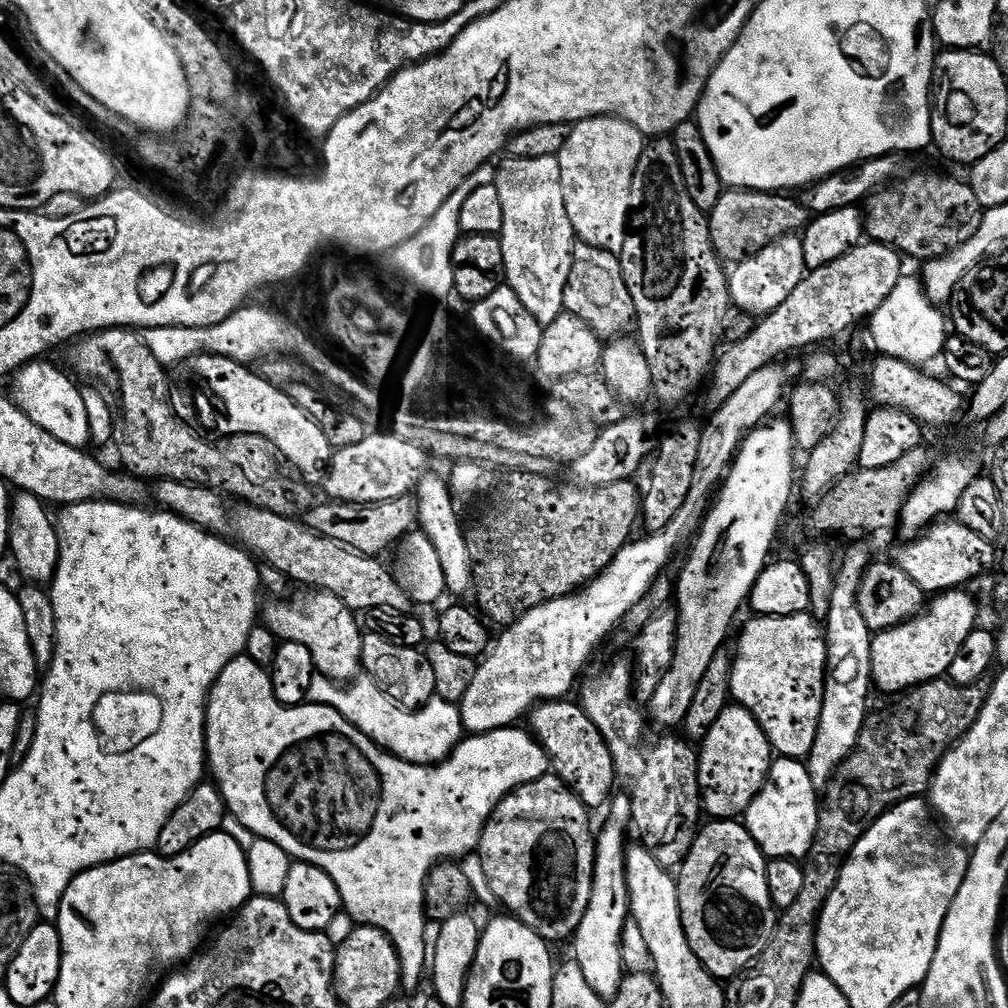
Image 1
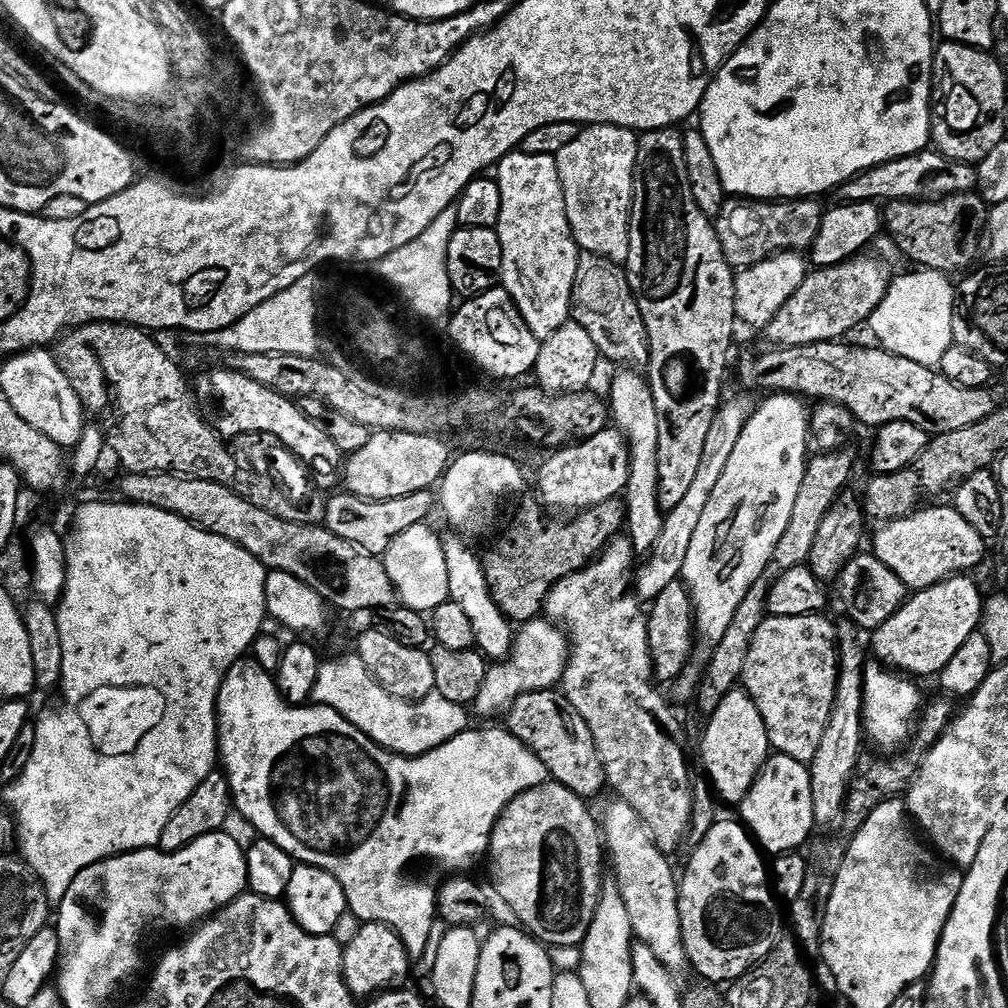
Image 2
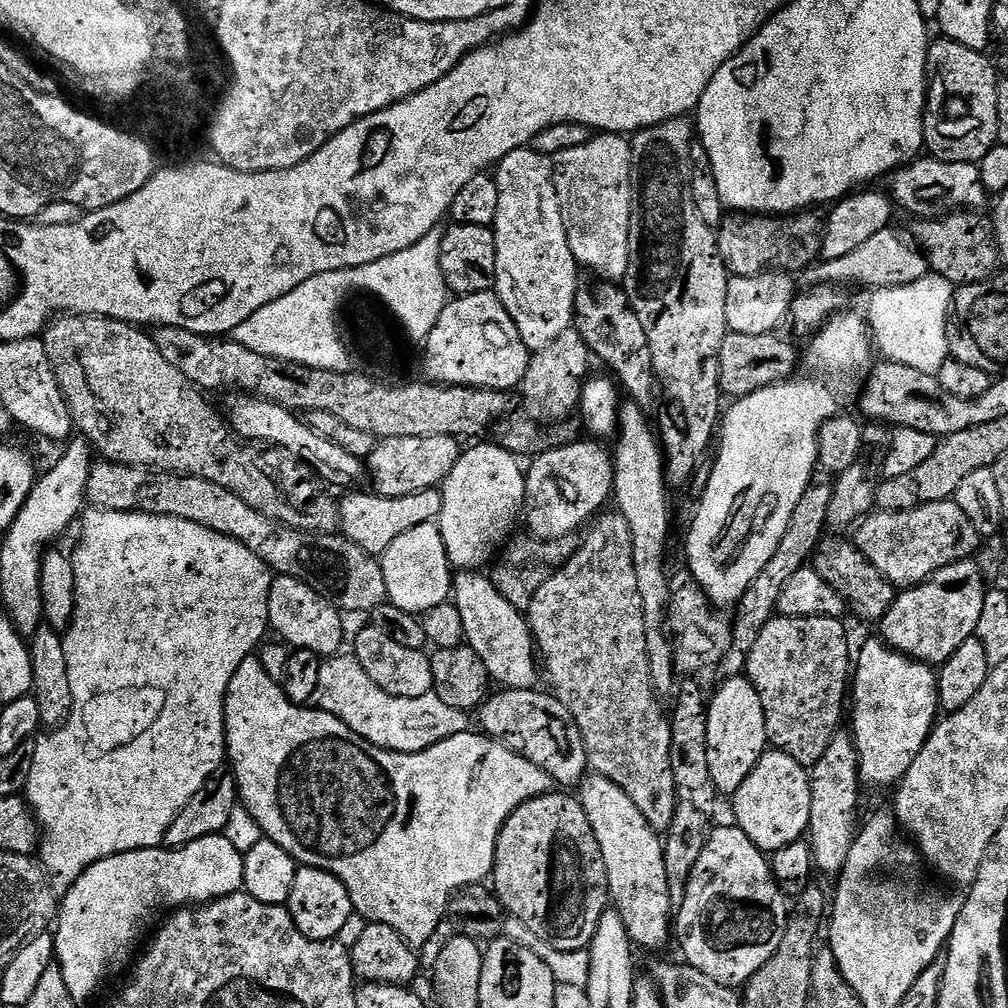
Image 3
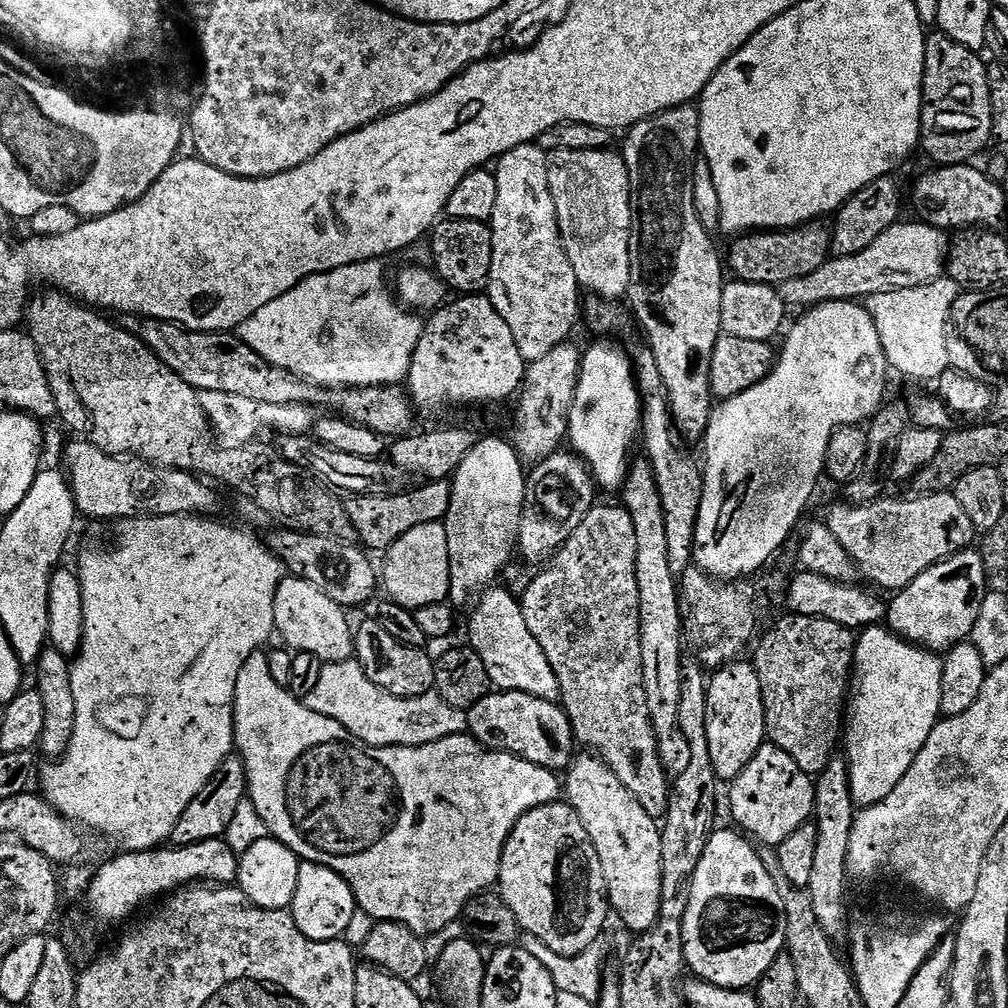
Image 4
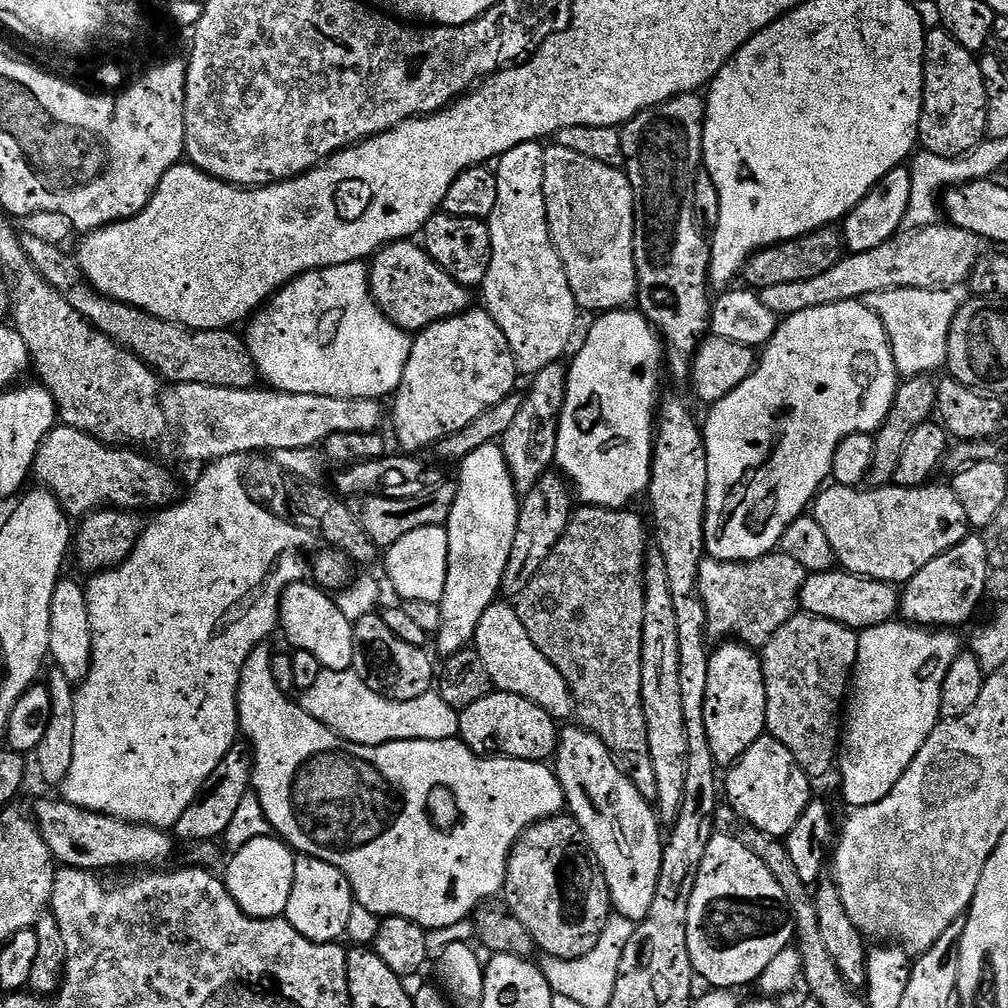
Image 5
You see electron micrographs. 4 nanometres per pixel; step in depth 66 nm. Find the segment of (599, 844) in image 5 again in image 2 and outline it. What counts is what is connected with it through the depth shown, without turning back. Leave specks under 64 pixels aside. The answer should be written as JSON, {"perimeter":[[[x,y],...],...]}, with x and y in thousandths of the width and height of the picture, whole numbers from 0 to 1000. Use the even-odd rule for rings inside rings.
{"perimeter":[[[608,793],[608,798],[597,810],[597,832],[605,846],[605,861],[611,864],[609,874],[615,880],[617,892],[621,895],[621,901],[625,905],[627,916],[627,928],[634,936],[645,938],[653,949],[653,954],[661,958],[666,964],[678,965],[678,960],[684,959],[683,947],[677,935],[677,919],[675,918],[675,883],[673,880],[672,866],[667,866],[667,857],[660,846],[653,843],[653,839],[647,834],[647,828],[643,826],[643,820],[637,815],[637,812],[620,794]]]}

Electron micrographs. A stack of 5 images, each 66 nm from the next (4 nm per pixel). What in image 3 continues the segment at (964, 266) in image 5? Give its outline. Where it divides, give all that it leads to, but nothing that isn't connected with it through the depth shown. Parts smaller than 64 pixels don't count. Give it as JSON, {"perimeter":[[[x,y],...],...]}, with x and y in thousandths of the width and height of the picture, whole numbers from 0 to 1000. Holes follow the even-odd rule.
{"perimeter":[[[882,224],[871,228],[867,236],[862,236],[856,244],[851,244],[851,248],[846,248],[836,256],[814,257],[805,266],[799,266],[793,271],[793,281],[798,284],[854,282],[855,285],[861,286],[860,288],[868,288],[903,284],[903,280],[911,280],[915,275],[922,273],[921,256],[904,237],[896,238],[887,227],[888,225]]]}

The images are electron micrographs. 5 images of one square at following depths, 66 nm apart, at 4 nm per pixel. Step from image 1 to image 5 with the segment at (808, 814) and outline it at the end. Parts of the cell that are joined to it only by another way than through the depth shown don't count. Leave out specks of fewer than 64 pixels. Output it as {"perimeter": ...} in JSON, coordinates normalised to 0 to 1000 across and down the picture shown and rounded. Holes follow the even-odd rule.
{"perimeter":[[[761,728],[754,730],[752,736],[748,736],[748,740],[744,740],[744,744],[740,744],[740,748],[736,748],[736,752],[721,766],[722,775],[719,773],[716,778],[721,797],[736,813],[765,829],[781,830],[808,790],[807,779],[788,748],[784,748],[776,736]]]}

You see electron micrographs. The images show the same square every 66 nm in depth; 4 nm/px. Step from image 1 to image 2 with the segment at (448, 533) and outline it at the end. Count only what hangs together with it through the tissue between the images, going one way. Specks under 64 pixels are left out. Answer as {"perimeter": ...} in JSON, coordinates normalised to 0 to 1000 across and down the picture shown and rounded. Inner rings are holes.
{"perimeter":[[[451,530],[439,533],[442,552],[443,572],[445,573],[445,591],[447,598],[458,601],[462,613],[466,613],[466,621],[470,624],[471,642],[479,647],[488,657],[501,654],[508,645],[510,634],[510,619],[491,597],[488,596],[486,581],[482,577],[480,562],[475,551],[464,548],[459,535]]]}

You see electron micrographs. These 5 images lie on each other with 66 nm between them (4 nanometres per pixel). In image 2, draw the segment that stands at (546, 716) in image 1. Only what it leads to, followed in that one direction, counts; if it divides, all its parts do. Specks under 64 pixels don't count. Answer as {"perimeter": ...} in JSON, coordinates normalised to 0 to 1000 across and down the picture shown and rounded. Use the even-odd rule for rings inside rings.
{"perimeter":[[[552,685],[519,688],[503,703],[503,710],[503,725],[527,742],[551,777],[580,792],[588,792],[595,785],[600,785],[599,757],[593,748],[593,740],[589,740],[589,728],[585,728],[581,712],[565,700],[559,688]]]}

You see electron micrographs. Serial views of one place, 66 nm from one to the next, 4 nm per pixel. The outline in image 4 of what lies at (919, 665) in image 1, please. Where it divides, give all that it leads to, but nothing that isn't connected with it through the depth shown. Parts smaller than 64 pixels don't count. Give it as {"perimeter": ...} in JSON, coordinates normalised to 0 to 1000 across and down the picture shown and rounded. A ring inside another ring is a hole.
{"perimeter":[[[971,547],[947,548],[942,554],[923,562],[907,577],[888,588],[879,603],[879,619],[904,639],[912,639],[922,647],[939,648],[948,639],[955,639],[963,632],[975,594],[982,586],[982,572],[975,561]]]}

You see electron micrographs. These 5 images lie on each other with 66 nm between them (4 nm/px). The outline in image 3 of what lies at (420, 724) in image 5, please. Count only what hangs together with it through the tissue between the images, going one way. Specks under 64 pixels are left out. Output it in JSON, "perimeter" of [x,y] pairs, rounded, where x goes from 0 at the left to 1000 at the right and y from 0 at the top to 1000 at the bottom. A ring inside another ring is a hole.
{"perimeter":[[[334,649],[320,656],[310,698],[316,705],[331,708],[331,712],[343,716],[343,720],[347,720],[347,724],[351,724],[351,728],[360,734],[388,746],[418,746],[450,728],[465,725],[465,707],[442,700],[432,686],[419,688],[419,692],[388,690],[367,677],[367,669],[359,665],[352,650],[341,650]]]}

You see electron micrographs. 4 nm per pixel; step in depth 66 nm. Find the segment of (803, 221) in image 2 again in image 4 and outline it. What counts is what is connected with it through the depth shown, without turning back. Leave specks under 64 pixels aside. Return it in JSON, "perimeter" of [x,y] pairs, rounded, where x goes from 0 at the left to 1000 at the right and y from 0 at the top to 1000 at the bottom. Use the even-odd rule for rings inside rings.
{"perimeter":[[[807,220],[804,222],[795,222],[792,226],[780,226],[777,228],[751,228],[741,232],[734,232],[729,235],[730,238],[720,250],[720,262],[724,267],[725,273],[730,278],[739,278],[741,282],[764,282],[773,284],[788,276],[800,276],[800,272],[808,272],[808,268],[813,267],[819,259],[826,257],[825,248],[825,228],[820,221]]]}

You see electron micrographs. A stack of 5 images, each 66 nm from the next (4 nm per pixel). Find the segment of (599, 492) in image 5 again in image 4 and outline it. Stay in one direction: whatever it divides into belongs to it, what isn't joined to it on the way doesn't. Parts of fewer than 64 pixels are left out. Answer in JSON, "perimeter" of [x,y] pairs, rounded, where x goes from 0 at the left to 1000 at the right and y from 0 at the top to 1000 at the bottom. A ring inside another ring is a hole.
{"perimeter":[[[591,339],[584,349],[578,350],[575,358],[575,374],[573,387],[569,391],[569,403],[563,412],[563,439],[566,447],[574,452],[584,464],[594,483],[618,485],[619,475],[623,472],[627,443],[632,443],[635,433],[635,395],[636,386],[633,384],[633,373],[629,368],[628,358],[615,345],[603,341],[607,339]]]}

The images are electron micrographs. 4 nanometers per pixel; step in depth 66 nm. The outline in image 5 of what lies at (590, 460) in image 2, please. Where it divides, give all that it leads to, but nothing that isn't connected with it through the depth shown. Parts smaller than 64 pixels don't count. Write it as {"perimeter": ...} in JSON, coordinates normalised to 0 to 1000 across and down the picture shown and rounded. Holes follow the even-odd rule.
{"perimeter":[[[548,466],[541,468],[539,474],[519,493],[514,526],[510,530],[510,546],[506,546],[506,558],[502,558],[502,565],[496,578],[497,588],[501,592],[517,591],[522,581],[526,581],[528,574],[536,568],[540,556],[548,549],[550,542],[556,537],[558,530],[563,524],[563,519],[567,516],[569,511],[567,496],[569,497],[569,492],[564,481]]]}

